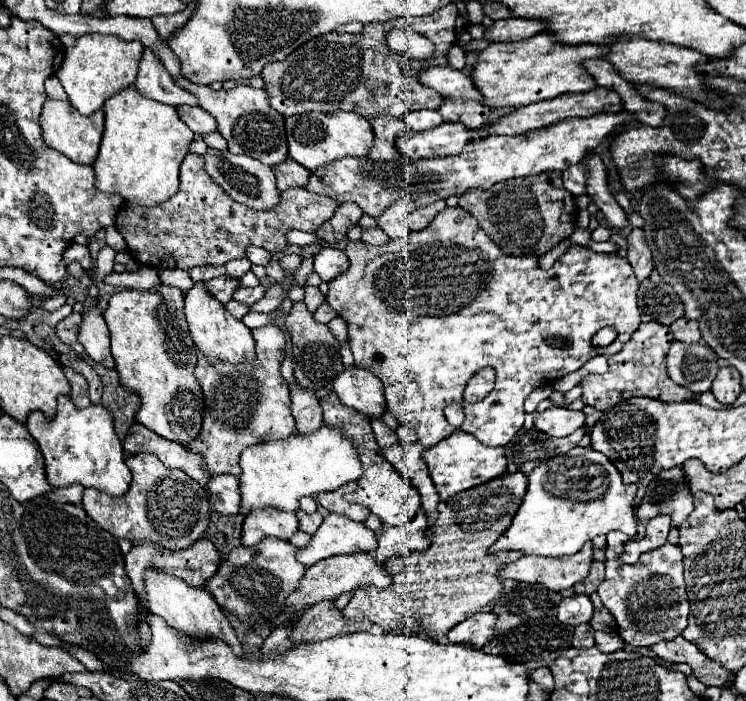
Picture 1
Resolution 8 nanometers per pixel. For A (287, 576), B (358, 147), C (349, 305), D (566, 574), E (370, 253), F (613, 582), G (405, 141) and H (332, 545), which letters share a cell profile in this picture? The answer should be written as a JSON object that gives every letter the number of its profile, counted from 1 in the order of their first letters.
{"A":1,"B":2,"C":3,"D":4,"E":3,"F":5,"G":6,"H":7}

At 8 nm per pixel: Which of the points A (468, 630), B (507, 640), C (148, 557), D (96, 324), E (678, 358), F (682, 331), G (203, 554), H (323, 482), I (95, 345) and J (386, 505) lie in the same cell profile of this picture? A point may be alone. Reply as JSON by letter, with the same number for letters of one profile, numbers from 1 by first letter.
{"A":1,"B":2,"C":3,"D":4,"E":5,"F":6,"G":3,"H":7,"I":4,"J":8}

